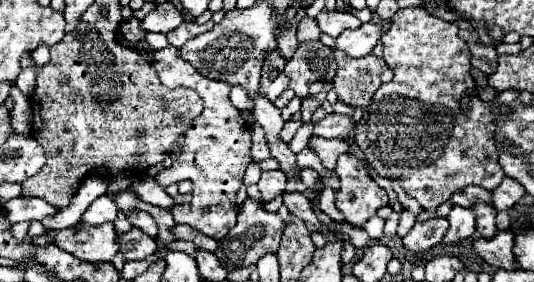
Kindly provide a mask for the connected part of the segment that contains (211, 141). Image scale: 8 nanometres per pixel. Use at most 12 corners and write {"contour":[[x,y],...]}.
{"contour":[[177,47],[155,53],[167,87],[205,101],[161,187],[191,179],[177,223],[221,239],[237,221],[251,135],[231,85]]}

